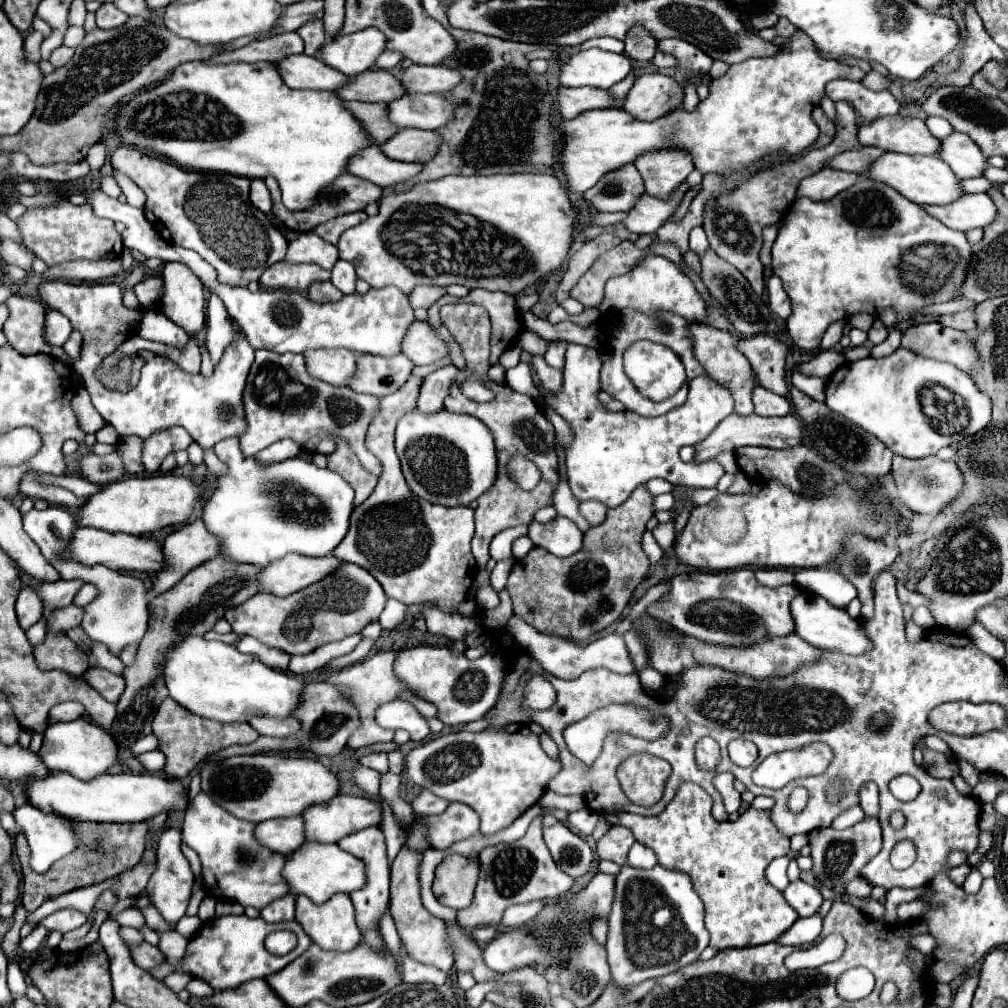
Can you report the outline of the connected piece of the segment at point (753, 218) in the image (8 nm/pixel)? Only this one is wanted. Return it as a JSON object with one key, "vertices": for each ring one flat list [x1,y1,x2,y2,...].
{"vertices":[[845,101,835,102,835,128,837,128,837,132,835,132,835,138,831,140,831,144,827,144,815,152,807,152,805,156,791,158,779,166,771,166,767,170,755,172,745,182,737,184,731,192,721,192,715,198,707,200,707,204,705,204,703,230,709,238,711,250,717,256,721,256,723,260,727,260,729,264,733,264,749,280,751,288,757,294,761,294,765,288,763,264,759,262,759,250,763,244,763,236,761,236,763,228,777,224,787,214,787,210,791,208,791,204,797,196,799,182,803,178,821,170,823,162,829,160,831,156,845,152,847,148,859,146,859,142,855,142,857,124,855,124,855,110,851,104,847,104]]}

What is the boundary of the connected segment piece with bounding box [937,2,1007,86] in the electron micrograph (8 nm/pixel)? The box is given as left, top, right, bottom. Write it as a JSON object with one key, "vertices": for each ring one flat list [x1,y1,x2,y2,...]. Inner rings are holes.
{"vertices":[[969,2,965,8,965,26,967,26,967,38,963,42,959,66,953,72,949,72,945,78,937,80,937,86,969,86,971,76,975,72,979,72,979,68,985,62,995,60,995,62,1003,64,1007,58,1005,50,999,48,991,40,991,36,985,32,981,18,975,12,973,2]]}

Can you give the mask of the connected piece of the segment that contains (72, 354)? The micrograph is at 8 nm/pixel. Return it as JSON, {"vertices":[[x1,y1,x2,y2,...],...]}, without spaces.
{"vertices":[[73,330,73,332,71,332,69,340,63,344,63,350,69,354,71,365,77,360,77,358,79,358,79,352,81,352,81,336,79,336,79,332,77,332,77,330]]}

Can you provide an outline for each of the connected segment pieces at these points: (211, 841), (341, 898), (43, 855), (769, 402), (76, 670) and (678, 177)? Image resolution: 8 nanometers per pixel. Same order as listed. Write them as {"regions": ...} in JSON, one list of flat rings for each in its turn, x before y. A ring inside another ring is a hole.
{"regions":[[[207,794,199,796,189,804,183,824,183,842,189,844,201,858,202,875,207,894,218,900,233,900,241,906,253,906,257,910,265,908,271,900,287,894,287,884,281,878,281,868,285,856,279,852,269,852,259,846,253,836,255,824,231,816,227,810,219,808]],[[337,892,335,896,331,896,331,900,327,900,325,904,317,906,311,904,311,900,307,900,305,896,297,896,297,910,295,910,295,920,303,926,303,930,311,936,311,940,323,948,323,950,339,950,339,952,349,952,355,946,359,946,361,940,361,932,355,924,355,912,353,912,353,904,349,894]],[[23,804,13,810,19,832,27,836,31,848,31,868,35,872,47,872,47,868,67,856,75,848,75,838,71,832,71,820,57,814,45,814,31,804]],[[755,386,753,390,753,404,757,416,787,416,793,412,791,402,783,396,777,396,761,386]],[[47,632,45,640,33,648,33,656,41,670,61,670,81,676,89,668,87,654,65,634]],[[651,150,635,158,635,168,645,180,645,190,651,196,667,198,693,170,693,158,685,150]]]}

